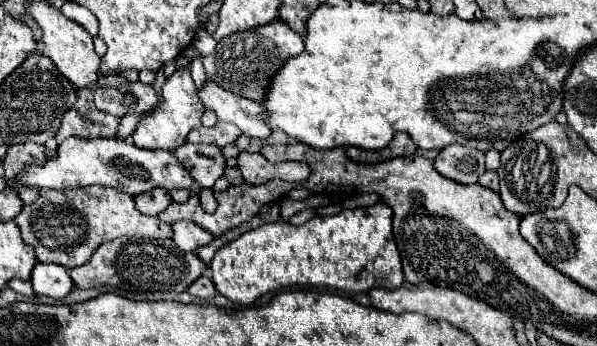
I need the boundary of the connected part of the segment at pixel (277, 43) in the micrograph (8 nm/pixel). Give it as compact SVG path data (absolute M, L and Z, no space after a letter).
M273 22L273 24L257 26L253 30L237 32L237 34L231 34L231 36L219 40L217 48L207 56L201 56L193 46L185 48L181 52L181 56L187 56L189 60L199 56L209 80L213 80L221 88L227 88L229 92L235 92L243 98L261 102L263 94L267 94L267 88L271 86L271 76L275 76L275 72L279 72L279 68L285 64L285 60L301 54L303 50L305 50L303 36L295 34L283 22Z

